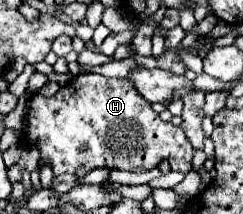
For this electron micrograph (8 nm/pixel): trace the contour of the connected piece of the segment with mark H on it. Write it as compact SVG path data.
M93 73L77 75L53 97L33 95L27 117L27 143L37 145L41 157L51 159L55 175L71 173L81 179L89 171L103 167L143 173L161 161L167 161L171 171L191 171L193 147L181 127L161 121L151 103L127 79L109 79Z

